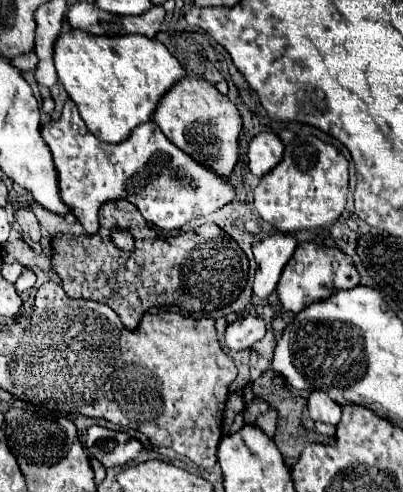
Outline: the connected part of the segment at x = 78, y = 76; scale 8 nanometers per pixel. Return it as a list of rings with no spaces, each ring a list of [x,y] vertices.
[[[66,29],[66,31],[56,39],[56,43],[54,43],[54,65],[56,65],[56,71],[58,71],[58,79],[60,79],[60,83],[64,85],[66,93],[70,95],[70,99],[76,103],[78,113],[80,113],[80,117],[84,119],[84,123],[86,123],[88,131],[90,131],[92,135],[96,135],[98,139],[106,141],[106,143],[120,143],[120,141],[122,141],[122,139],[126,139],[126,137],[128,137],[128,135],[130,135],[138,125],[148,123],[148,121],[152,119],[152,115],[154,115],[154,111],[156,111],[156,107],[158,107],[160,99],[170,91],[170,87],[172,87],[172,85],[176,85],[180,79],[184,79],[184,77],[186,77],[186,73],[184,73],[182,65],[178,63],[178,59],[176,59],[176,57],[172,57],[172,53],[170,53],[170,51],[168,51],[160,41],[156,41],[156,39],[148,39],[148,37],[142,37],[142,35],[94,37],[94,35],[88,35],[88,33],[84,33],[84,31],[70,31],[70,29]]]

